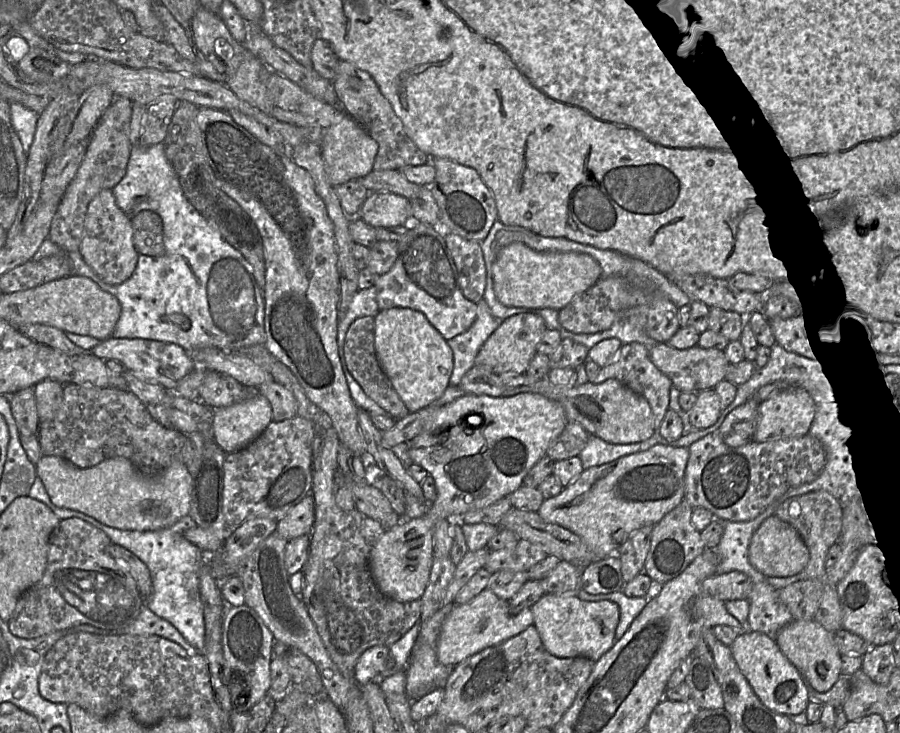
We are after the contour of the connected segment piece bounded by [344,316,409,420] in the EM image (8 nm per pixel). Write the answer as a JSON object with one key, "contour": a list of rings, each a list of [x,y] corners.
{"contour":[[[363,316],[352,322],[345,336],[344,356],[349,372],[368,397],[397,420],[409,413],[409,410],[383,372],[377,359],[375,352],[374,317]]]}

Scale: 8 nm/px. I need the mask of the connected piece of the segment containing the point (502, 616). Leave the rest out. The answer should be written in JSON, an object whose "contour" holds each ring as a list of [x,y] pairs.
{"contour":[[[485,588],[470,601],[454,606],[448,614],[442,624],[436,646],[437,659],[443,665],[455,667],[469,656],[498,645],[533,624],[531,608],[511,615],[509,601],[499,598],[489,588]]]}

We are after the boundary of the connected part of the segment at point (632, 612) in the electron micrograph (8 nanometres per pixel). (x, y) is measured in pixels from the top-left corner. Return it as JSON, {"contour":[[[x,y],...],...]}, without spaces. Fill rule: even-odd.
{"contour":[[[579,589],[576,596],[582,601],[601,601],[607,600],[618,605],[620,618],[615,631],[615,640],[619,640],[627,631],[633,620],[640,614],[647,604],[647,597],[629,598],[622,591],[609,594],[589,594]]]}

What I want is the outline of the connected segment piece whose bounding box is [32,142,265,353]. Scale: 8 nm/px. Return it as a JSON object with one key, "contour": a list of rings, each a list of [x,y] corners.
{"contour":[[[138,142],[132,145],[131,156],[127,167],[127,172],[122,181],[115,186],[113,189],[113,195],[115,197],[118,207],[127,215],[130,216],[132,213],[137,214],[141,210],[149,210],[158,214],[163,221],[163,243],[165,251],[160,256],[147,256],[139,254],[137,264],[132,275],[124,282],[116,285],[111,285],[103,282],[93,270],[85,263],[79,250],[73,253],[66,253],[61,247],[54,244],[49,239],[46,239],[32,260],[40,260],[50,256],[66,256],[69,260],[71,267],[71,276],[81,276],[92,279],[96,282],[100,288],[112,295],[114,295],[121,304],[121,314],[119,320],[117,321],[114,331],[111,335],[115,339],[147,339],[155,340],[165,343],[173,343],[181,346],[188,353],[200,348],[211,347],[217,348],[222,351],[227,352],[237,352],[241,348],[247,346],[253,346],[257,344],[264,345],[265,343],[265,329],[264,329],[264,298],[262,296],[261,290],[256,282],[253,267],[244,258],[244,256],[235,248],[233,248],[225,239],[221,236],[220,232],[216,227],[214,227],[210,222],[208,222],[188,201],[186,198],[177,173],[175,172],[173,166],[168,161],[165,155],[164,142],[158,143],[153,146],[143,146]]]}

